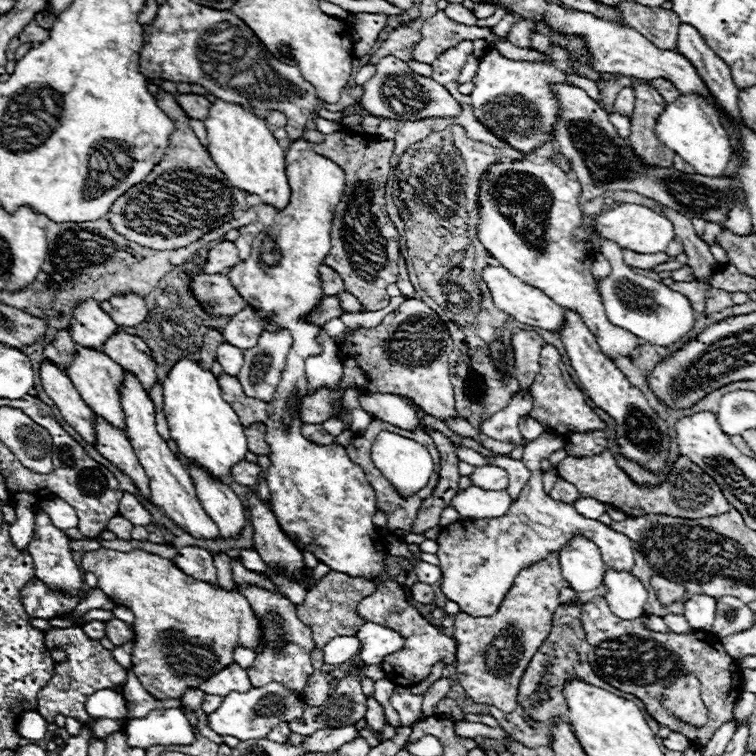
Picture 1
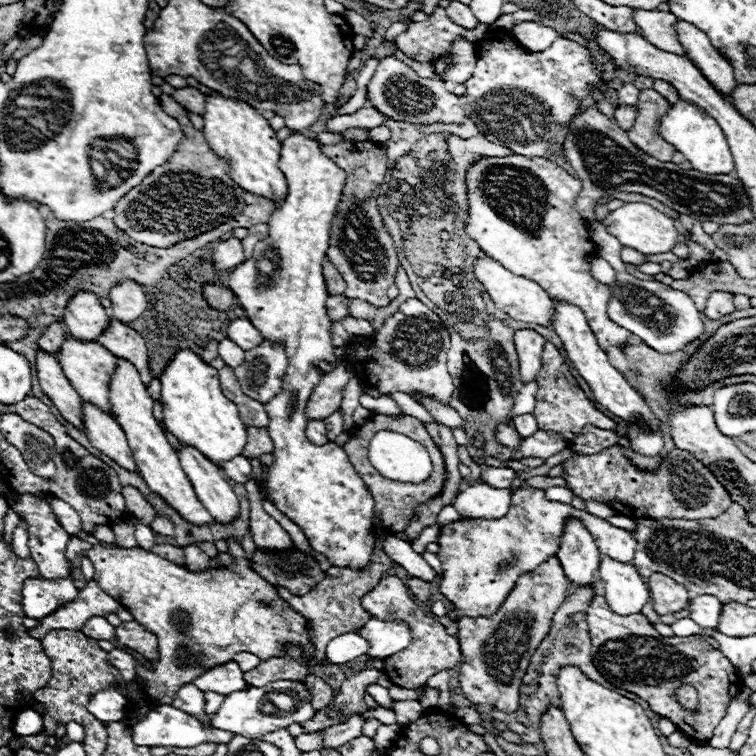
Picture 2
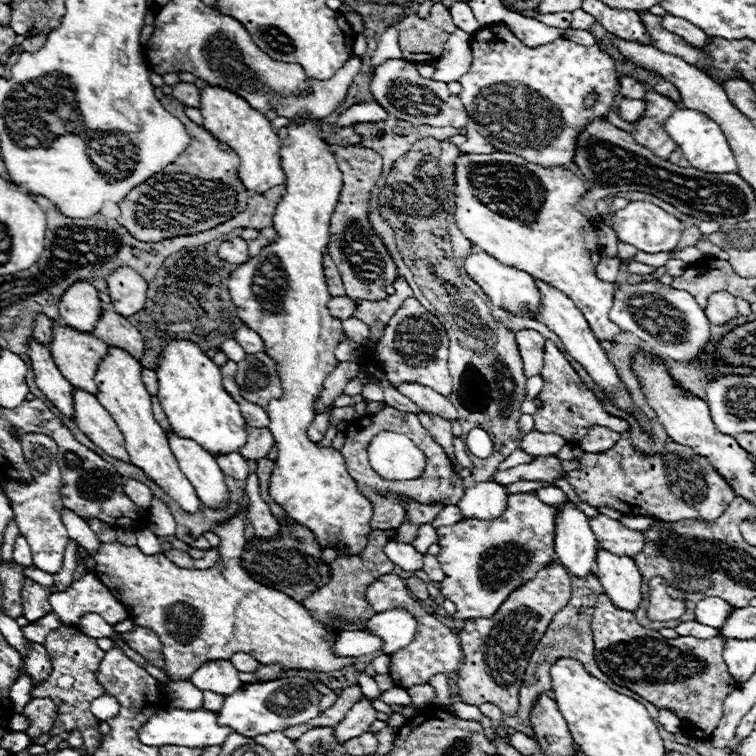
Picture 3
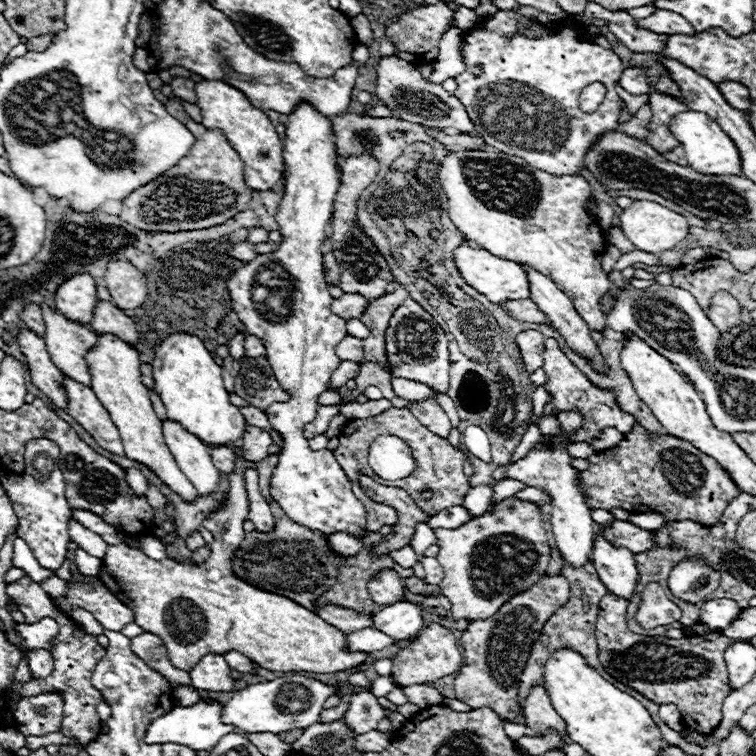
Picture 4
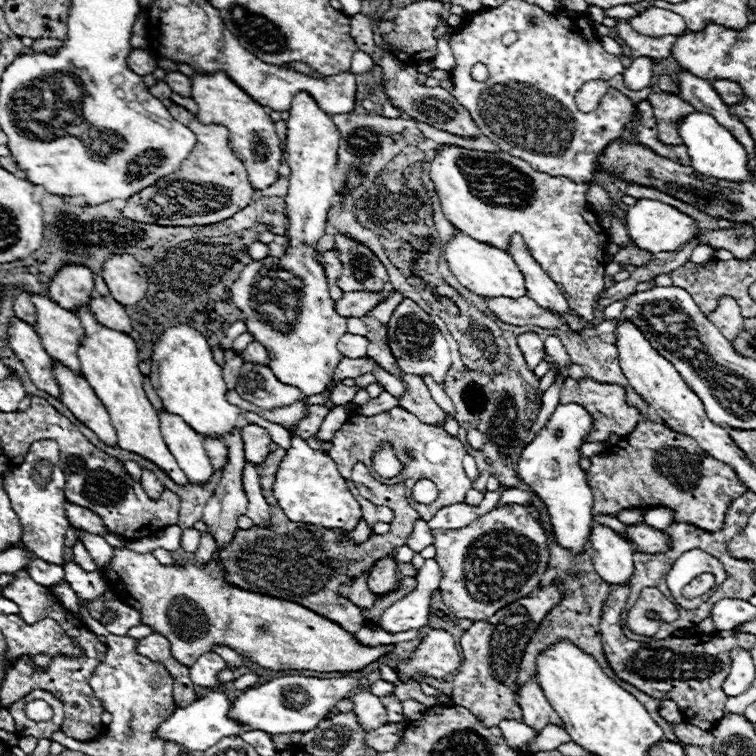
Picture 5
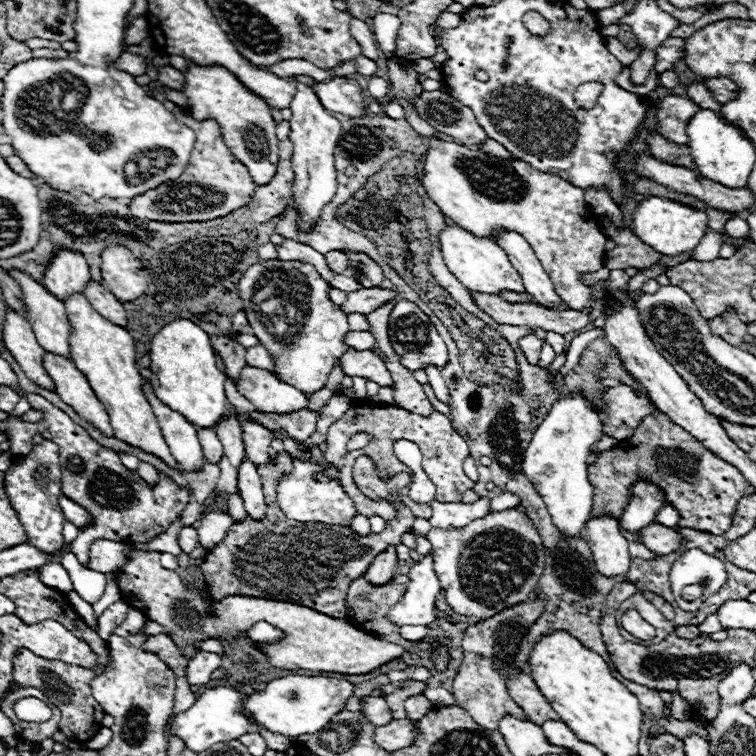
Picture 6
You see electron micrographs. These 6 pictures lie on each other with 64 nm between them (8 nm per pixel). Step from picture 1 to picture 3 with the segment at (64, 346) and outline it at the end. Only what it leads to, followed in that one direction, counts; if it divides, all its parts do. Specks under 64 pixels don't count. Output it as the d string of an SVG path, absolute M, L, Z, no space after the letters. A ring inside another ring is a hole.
M40 314L38 320L36 320L36 324L34 324L34 338L36 338L40 344L50 346L50 344L52 344L52 334L54 334L52 322Z

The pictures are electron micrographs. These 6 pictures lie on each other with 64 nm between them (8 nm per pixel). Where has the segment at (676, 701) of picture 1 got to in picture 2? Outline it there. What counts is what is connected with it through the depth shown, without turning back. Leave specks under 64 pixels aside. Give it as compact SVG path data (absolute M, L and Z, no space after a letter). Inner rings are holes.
M682 684L676 690L676 700L684 710L696 710L698 708L698 692L692 684Z

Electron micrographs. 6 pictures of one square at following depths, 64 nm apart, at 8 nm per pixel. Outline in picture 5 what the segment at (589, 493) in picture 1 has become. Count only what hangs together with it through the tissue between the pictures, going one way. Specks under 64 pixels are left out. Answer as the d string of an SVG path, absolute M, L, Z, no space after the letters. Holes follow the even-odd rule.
M640 420L632 434L624 436L616 446L606 448L604 452L590 458L592 464L586 470L586 482L592 490L594 502L592 512L594 514L618 514L624 508L670 508L676 522L688 522L694 526L700 526L702 530L720 530L724 524L724 514L728 506L732 504L732 498L738 498L744 494L746 486L740 484L736 478L736 472L730 466L724 466L724 462L710 458L706 452L696 446L696 442L684 434L676 434L668 430L668 426L662 426L662 422L648 422ZM660 448L682 448L688 454L704 454L704 458L668 458L660 454Z

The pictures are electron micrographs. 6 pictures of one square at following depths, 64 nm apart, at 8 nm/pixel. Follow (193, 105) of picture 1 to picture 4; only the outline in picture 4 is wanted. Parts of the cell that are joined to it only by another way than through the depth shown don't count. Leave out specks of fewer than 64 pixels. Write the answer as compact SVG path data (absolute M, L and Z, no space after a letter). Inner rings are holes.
M174 78L174 80L170 82L170 86L172 86L174 96L178 96L178 98L182 98L182 100L186 100L186 102L196 104L196 84L194 84L192 80Z

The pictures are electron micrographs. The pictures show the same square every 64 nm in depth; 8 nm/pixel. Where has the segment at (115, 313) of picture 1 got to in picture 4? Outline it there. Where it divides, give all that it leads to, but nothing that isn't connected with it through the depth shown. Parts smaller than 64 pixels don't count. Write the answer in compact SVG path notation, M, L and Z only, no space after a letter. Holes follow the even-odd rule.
M112 260L108 264L106 276L104 276L106 288L110 290L112 302L120 310L134 310L140 308L146 300L146 276L144 272L136 270L130 262Z

